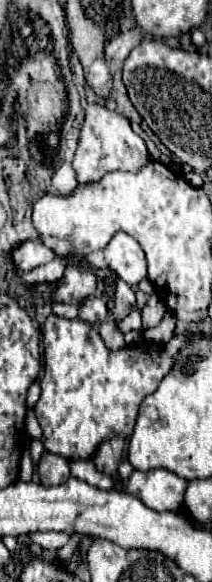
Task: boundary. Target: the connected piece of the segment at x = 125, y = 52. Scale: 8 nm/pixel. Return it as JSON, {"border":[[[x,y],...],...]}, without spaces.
{"border":[[[131,30],[127,34],[119,34],[113,40],[109,40],[107,44],[107,60],[125,60],[129,56],[129,52],[141,42],[141,32],[139,30]]]}

